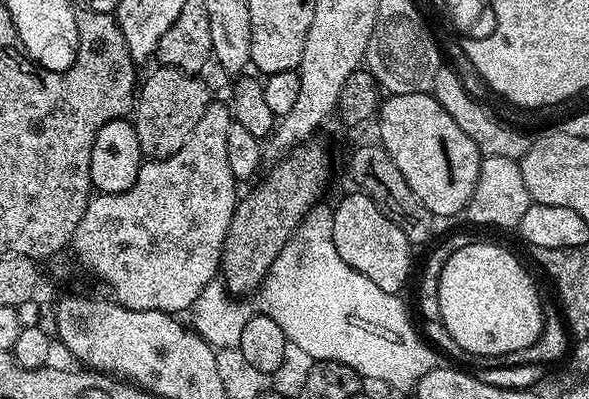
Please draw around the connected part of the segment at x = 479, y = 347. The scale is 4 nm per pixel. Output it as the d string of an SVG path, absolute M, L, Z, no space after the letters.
M468 241L441 268L439 281L439 322L447 329L447 334L463 350L480 354L484 360L502 358L509 352L529 348L533 340L543 330L543 302L539 290L527 270L506 250L495 242Z

